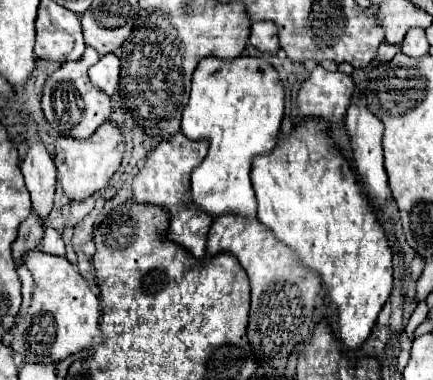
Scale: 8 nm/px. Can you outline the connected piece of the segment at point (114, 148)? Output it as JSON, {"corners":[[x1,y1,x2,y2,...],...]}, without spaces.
{"corners":[[105,122,95,130,93,136,85,140,61,136,55,144,55,166,57,166,57,180,65,196,69,196,71,200,83,200,93,192,105,188,111,176,119,170,123,152,125,152,125,140,115,122]]}

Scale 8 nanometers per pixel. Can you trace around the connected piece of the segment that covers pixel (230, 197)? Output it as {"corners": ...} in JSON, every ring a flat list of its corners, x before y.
{"corners":[[239,56,239,58,233,58,231,62,223,62,219,58,203,58,203,62,199,62,193,74,191,98,181,118,181,132,187,138,209,140,209,152,205,160,191,174,193,202,197,208,205,210,211,216,221,216,227,212,247,216,247,218,255,216,257,202,255,202,255,192,251,186,251,162,257,154,265,154,273,150,277,142,281,118,283,118,283,108,285,108,283,100,285,100,285,92,283,92,279,74,263,58]]}

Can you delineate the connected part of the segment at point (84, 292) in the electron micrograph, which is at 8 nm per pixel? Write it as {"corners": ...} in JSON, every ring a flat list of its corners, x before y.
{"corners":[[39,250,27,252,24,255,24,263,29,272,33,274,33,292,31,292,31,306,23,316,15,316,15,324,9,330,9,346,13,348,15,354,21,354,25,362,51,362,57,364,65,360,71,354,77,354,85,348,95,348,99,346,101,340,101,328,99,328,99,298,89,290,87,280,75,270,75,266,65,258,65,256,51,256]]}

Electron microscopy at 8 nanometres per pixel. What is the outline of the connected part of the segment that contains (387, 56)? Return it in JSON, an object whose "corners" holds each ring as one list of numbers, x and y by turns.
{"corners":[[383,42,383,44,379,46,379,54,377,54,377,58,381,58,381,62,385,62,385,60,391,60,397,52,399,52,399,44]]}

